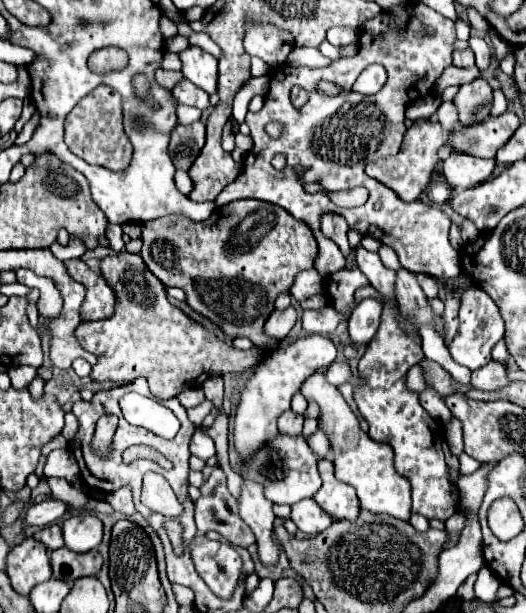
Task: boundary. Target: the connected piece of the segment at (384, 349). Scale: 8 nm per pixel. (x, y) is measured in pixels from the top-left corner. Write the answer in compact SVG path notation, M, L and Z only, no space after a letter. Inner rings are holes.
M362 246L356 248L356 262L358 268L368 276L370 284L386 300L380 328L368 342L366 354L360 358L358 364L358 372L366 380L366 384L356 386L356 404L370 424L370 438L374 438L376 442L386 442L394 448L394 468L412 484L412 512L418 512L428 520L448 520L452 514L458 512L458 490L450 482L448 466L442 452L444 432L440 422L436 424L434 418L420 406L418 394L406 388L406 372L410 370L410 366L418 364L424 358L420 336L408 334L398 322L398 302L394 296L396 272L390 272L380 262L380 256L376 252L368 252Z

